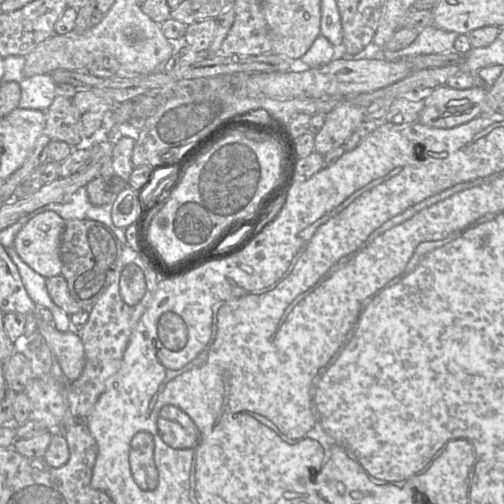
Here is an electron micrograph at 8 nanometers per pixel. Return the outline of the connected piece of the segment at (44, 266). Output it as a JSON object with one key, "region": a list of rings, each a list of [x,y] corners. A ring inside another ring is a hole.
{"region":[[[54,211],[31,218],[15,236],[13,247],[19,257],[45,278],[60,275],[61,234],[66,221]]]}

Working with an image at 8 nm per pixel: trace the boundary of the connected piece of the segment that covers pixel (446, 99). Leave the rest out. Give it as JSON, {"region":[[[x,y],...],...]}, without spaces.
{"region":[[[473,86],[454,89],[436,87],[424,98],[424,108],[417,122],[435,128],[453,128],[467,123],[481,114],[489,88]]]}

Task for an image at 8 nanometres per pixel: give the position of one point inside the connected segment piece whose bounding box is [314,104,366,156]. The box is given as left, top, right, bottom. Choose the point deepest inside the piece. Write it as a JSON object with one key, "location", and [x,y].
{"location":[343,120]}

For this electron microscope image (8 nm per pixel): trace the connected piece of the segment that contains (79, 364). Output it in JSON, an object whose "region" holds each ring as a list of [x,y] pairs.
{"region":[[[39,320],[38,332],[43,336],[55,360],[59,363],[65,378],[70,382],[78,379],[83,371],[86,360],[80,335],[76,331],[61,332],[56,329],[53,323],[46,323]]]}

